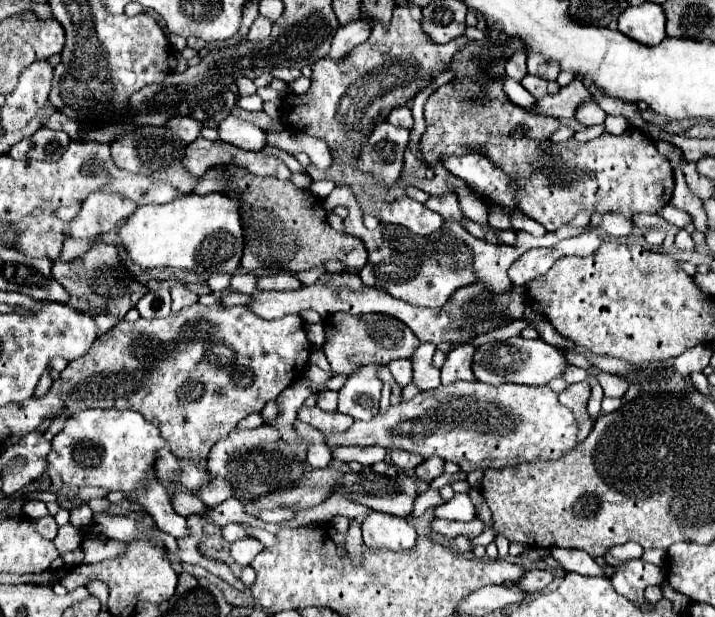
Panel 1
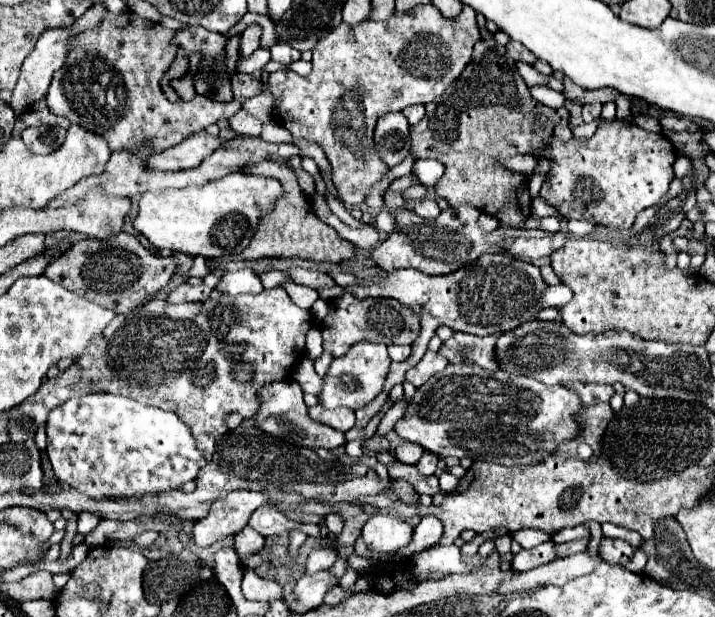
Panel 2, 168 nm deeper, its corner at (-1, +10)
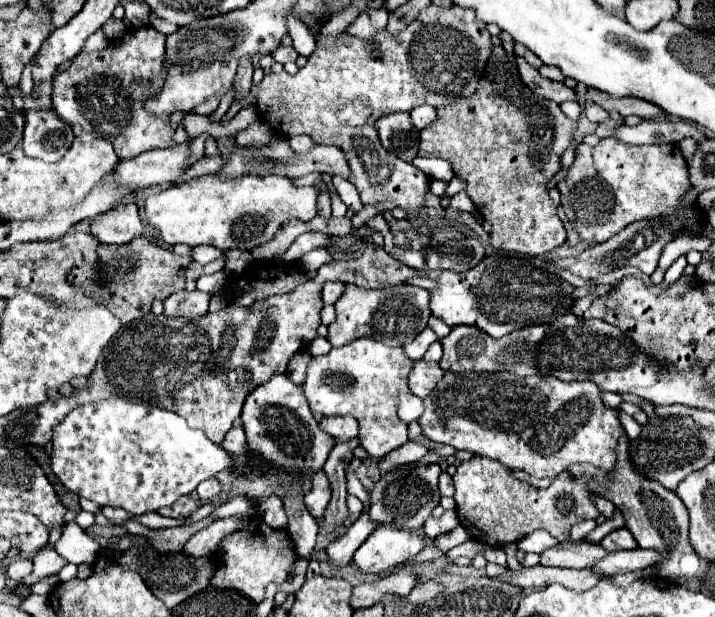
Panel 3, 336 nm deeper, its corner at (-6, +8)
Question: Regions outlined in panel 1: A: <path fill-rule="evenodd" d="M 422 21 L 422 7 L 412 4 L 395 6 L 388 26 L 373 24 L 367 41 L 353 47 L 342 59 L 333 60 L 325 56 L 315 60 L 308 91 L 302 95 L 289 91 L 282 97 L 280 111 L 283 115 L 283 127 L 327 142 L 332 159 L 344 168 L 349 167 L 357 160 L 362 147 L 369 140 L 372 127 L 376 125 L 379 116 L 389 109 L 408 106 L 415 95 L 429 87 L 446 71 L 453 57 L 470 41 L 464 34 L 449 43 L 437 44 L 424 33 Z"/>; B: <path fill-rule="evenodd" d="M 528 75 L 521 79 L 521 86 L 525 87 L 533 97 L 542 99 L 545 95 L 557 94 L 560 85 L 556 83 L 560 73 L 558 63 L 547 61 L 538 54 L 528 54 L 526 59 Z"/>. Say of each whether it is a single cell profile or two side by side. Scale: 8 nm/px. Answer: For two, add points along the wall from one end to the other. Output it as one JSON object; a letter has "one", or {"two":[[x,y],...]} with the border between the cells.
{"A":"one","B":{"two":[[528,74],[542,78],[555,82]]}}

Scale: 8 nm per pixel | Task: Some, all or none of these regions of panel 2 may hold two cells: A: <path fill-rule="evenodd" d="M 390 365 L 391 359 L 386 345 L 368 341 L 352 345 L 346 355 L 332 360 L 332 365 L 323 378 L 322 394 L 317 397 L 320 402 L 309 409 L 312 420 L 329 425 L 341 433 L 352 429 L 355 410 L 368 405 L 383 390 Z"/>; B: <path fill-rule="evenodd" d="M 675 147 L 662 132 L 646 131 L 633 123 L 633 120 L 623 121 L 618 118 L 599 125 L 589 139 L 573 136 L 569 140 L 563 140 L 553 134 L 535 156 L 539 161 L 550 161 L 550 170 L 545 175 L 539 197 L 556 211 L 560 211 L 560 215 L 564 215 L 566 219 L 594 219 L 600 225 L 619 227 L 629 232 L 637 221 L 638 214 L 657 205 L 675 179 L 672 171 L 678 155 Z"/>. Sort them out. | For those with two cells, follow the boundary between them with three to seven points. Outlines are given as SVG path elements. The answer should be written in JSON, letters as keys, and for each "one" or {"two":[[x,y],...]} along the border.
{"A":{"two":[[319,403],[327,408],[345,406],[354,410]]},"B":"one"}

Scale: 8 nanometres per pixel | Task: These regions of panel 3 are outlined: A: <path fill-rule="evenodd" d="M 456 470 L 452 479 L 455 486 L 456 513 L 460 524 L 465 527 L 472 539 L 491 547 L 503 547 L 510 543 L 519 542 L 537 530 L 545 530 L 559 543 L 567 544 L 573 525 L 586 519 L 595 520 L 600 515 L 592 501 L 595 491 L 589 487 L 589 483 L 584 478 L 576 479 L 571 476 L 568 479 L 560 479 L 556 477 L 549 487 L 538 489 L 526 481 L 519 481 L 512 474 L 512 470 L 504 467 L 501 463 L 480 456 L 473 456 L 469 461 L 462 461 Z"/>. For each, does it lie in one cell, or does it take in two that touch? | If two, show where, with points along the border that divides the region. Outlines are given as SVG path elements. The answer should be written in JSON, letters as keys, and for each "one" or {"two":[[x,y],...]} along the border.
{"A":"one"}

